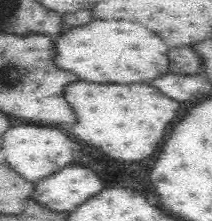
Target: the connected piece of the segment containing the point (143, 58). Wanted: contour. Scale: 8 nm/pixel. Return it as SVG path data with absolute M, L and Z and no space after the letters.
M97 20L83 24L79 28L71 28L61 36L53 37L52 63L65 70L73 72L79 80L97 82L97 84L131 84L131 82L149 82L167 72L167 46L159 40L157 34L147 30L141 24L131 24L127 20Z

